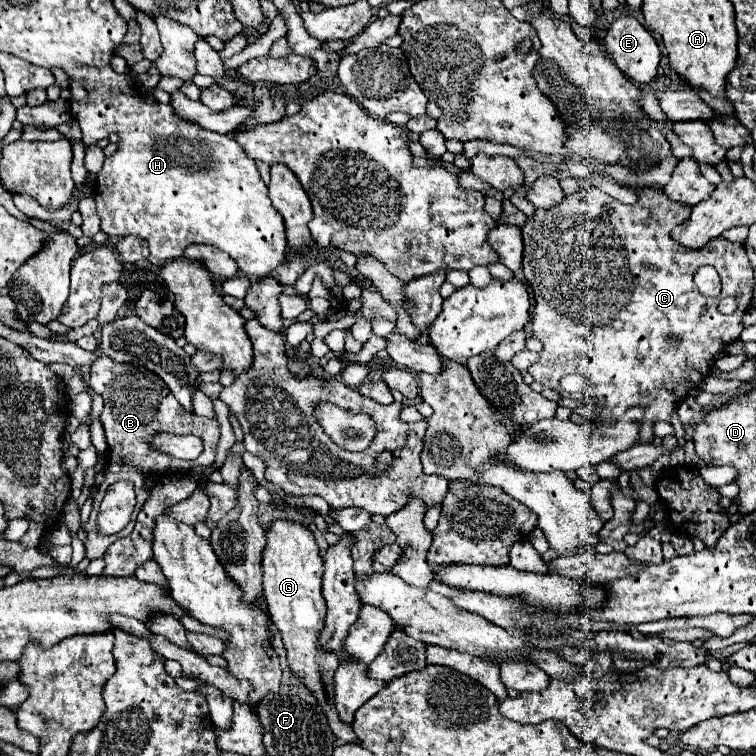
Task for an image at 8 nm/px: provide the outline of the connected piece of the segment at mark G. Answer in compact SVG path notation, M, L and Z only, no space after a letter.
M273 520L267 530L267 544L263 548L263 594L267 602L267 612L271 622L279 628L283 644L287 648L287 662L293 674L303 680L303 684L313 692L321 710L325 712L333 734L343 742L357 742L357 736L349 724L343 724L335 710L335 690L333 674L339 666L339 656L335 652L323 652L317 646L317 636L323 628L325 600L321 596L321 576L323 560L319 556L319 546L313 532L293 520Z

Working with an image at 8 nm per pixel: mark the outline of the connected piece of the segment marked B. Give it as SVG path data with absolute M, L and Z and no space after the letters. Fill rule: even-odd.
M99 356L93 364L91 364L91 380L89 380L89 386L103 396L105 400L105 408L103 408L103 414L101 414L101 420L103 420L103 428L105 428L105 436L107 436L107 444L109 444L109 450L107 450L107 456L109 456L109 462L107 462L107 478L105 482L99 486L99 492L95 496L95 504L93 504L93 512L89 516L89 520L81 526L85 532L87 532L87 540L85 540L85 554L89 560L93 558L103 558L107 548L115 542L115 536L101 536L97 532L97 526L95 526L95 516L97 516L97 508L105 496L105 490L117 482L117 480L129 480L133 482L135 486L135 494L137 494L137 506L135 506L135 514L133 514L133 520L127 524L127 528L123 528L117 536L127 536L133 532L135 528L135 516L137 512L141 510L143 502L149 498L149 490L145 488L145 478L149 474L165 474L167 470L173 470L173 472L189 472L193 466L211 466L215 464L215 454L217 454L217 444L219 444L219 422L217 420L211 420L211 418L201 418L197 414L189 414L183 410L183 406L175 400L175 396L171 394L171 390L167 388L167 384L153 372L149 372L147 368L143 366L137 366L137 364L119 364L115 360L111 360L109 356ZM159 432L167 432L167 434L195 434L199 436L203 442L205 442L205 452L195 460L195 462L185 462L185 460L177 460L177 458L171 458L167 454L163 454L161 450L157 450L153 444L151 444L151 438Z

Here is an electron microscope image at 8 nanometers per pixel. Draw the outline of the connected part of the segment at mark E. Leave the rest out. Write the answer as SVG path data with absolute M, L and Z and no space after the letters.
M621 16L611 24L611 28L605 34L605 50L609 58L615 62L615 66L635 84L649 84L657 76L659 66L659 46L655 38L633 18L633 16Z

